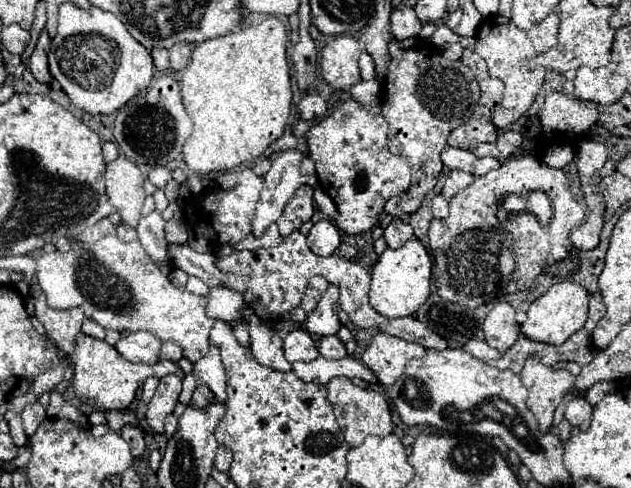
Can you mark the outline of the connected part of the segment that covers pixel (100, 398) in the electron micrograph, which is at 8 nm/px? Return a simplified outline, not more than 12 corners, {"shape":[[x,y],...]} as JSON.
{"shape":[[78,337],[78,399],[126,409],[146,377],[186,377],[174,361],[126,361],[112,345]]}

